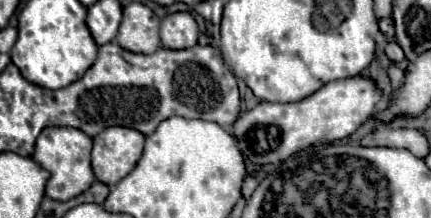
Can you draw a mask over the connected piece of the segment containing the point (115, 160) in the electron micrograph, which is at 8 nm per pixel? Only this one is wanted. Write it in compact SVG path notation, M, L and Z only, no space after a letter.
M109 127L93 137L93 173L109 187L117 185L137 165L145 145L145 135L129 127Z

